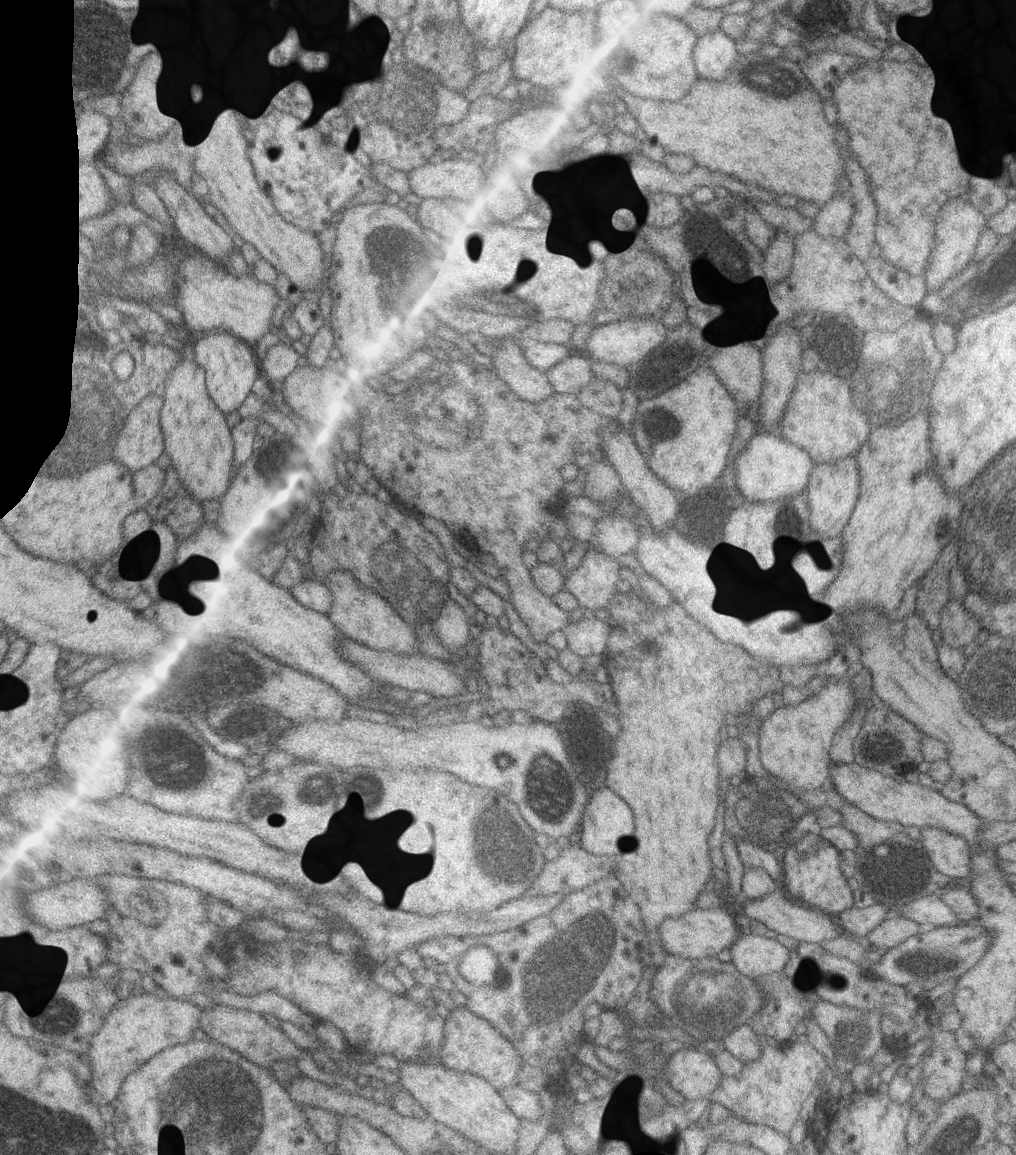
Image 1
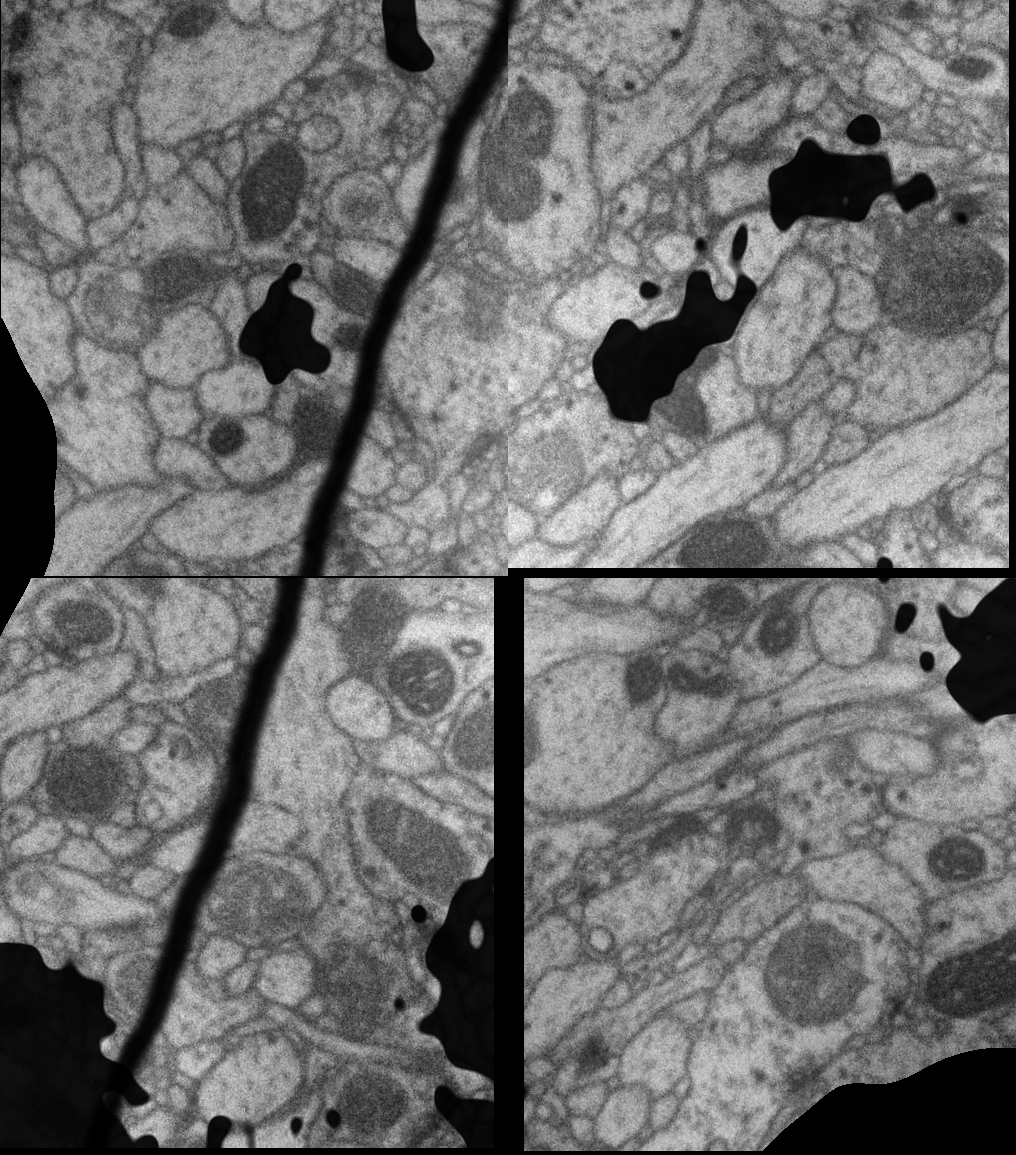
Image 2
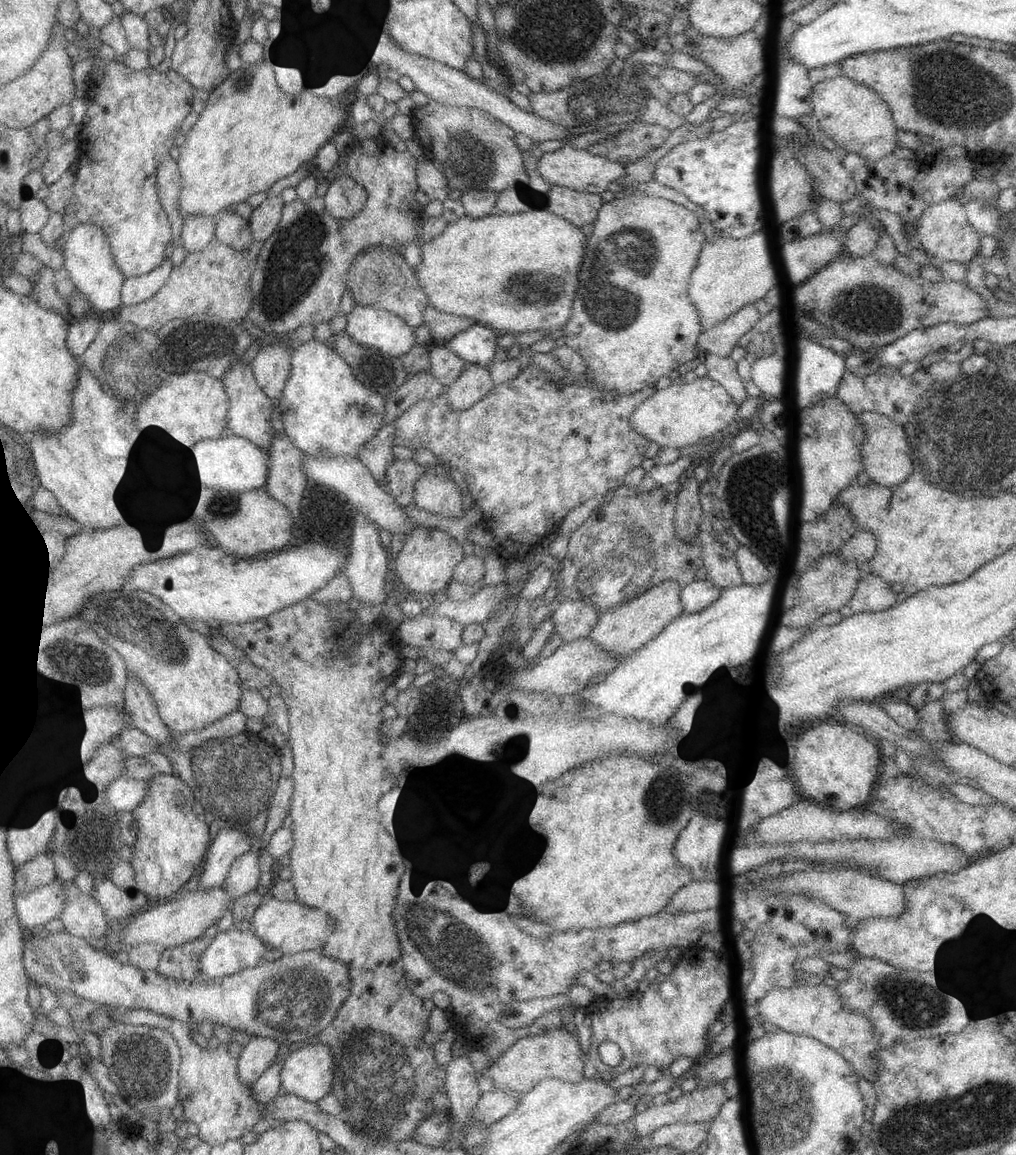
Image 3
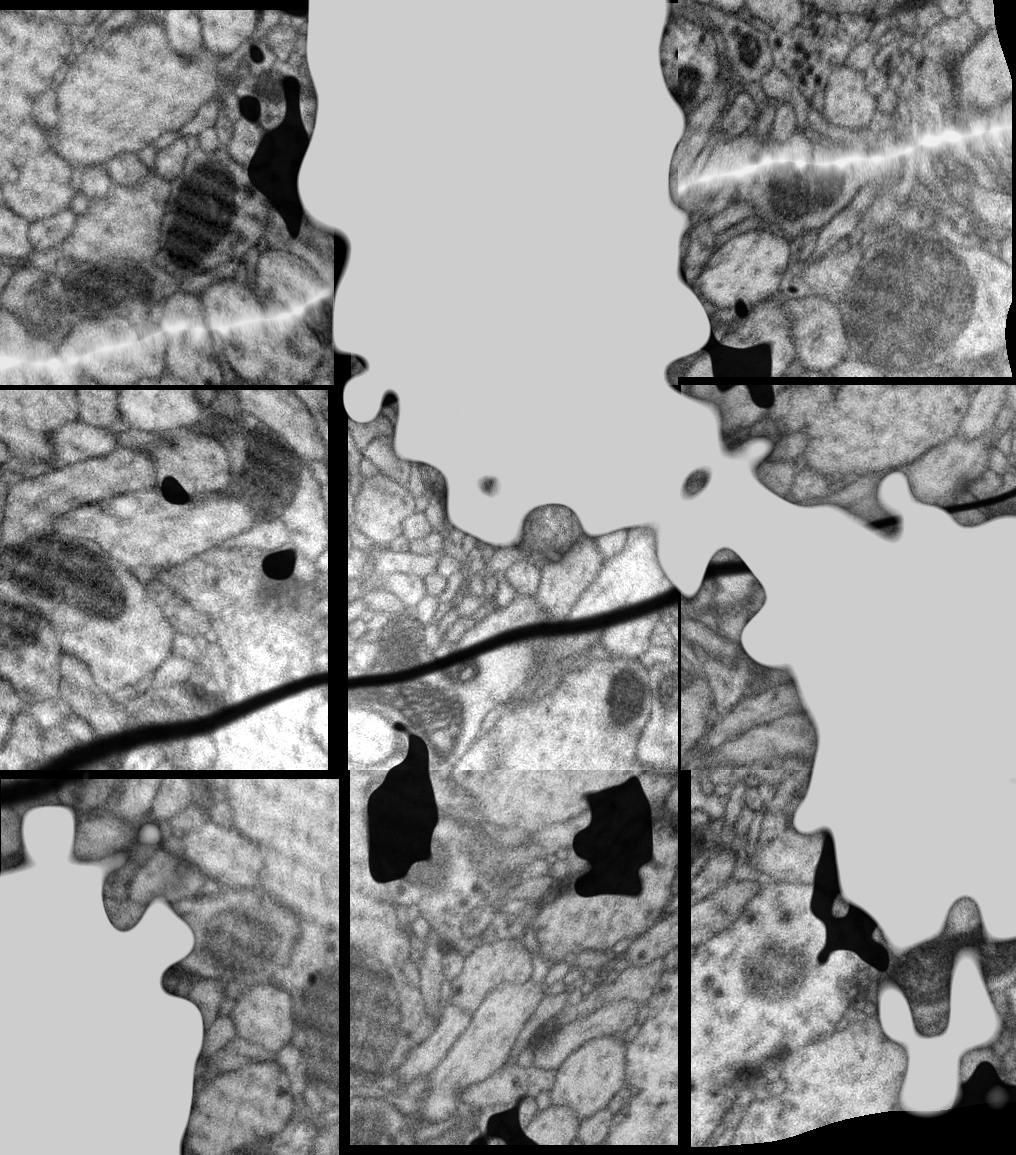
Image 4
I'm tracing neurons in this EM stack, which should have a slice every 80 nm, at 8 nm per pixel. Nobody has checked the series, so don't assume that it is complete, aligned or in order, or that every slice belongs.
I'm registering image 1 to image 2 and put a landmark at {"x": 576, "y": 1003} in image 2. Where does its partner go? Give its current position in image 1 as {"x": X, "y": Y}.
{"x": 461, "y": 1112}

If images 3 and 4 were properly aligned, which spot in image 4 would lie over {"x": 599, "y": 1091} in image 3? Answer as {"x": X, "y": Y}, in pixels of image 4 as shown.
{"x": 545, "y": 984}

